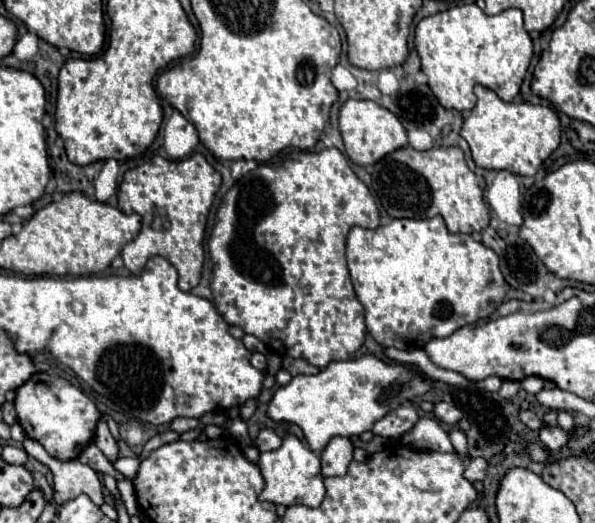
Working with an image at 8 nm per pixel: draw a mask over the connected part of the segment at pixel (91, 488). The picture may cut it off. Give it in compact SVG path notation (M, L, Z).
M25 439L23 447L31 457L35 457L37 461L41 461L43 465L47 465L51 469L51 473L53 473L53 503L63 505L75 497L79 497L81 493L85 493L91 497L91 501L95 505L103 505L103 483L101 483L97 471L82 464L78 459L66 461L53 459L41 447L41 443L37 443L33 439Z

